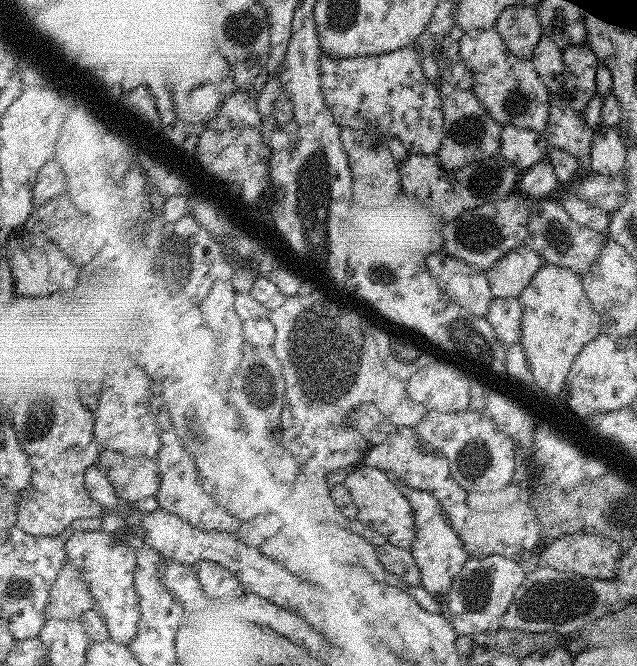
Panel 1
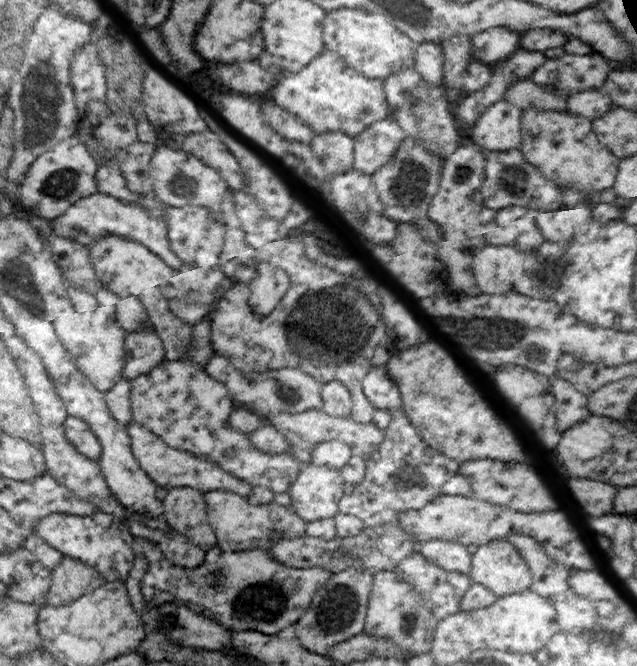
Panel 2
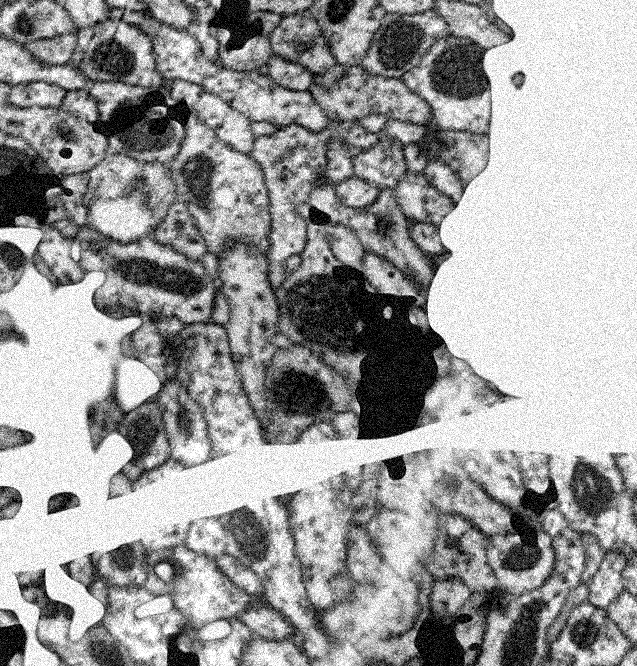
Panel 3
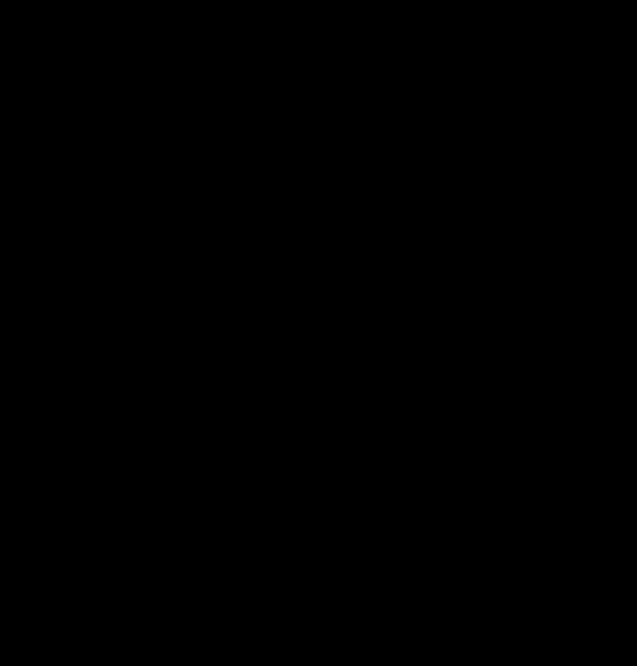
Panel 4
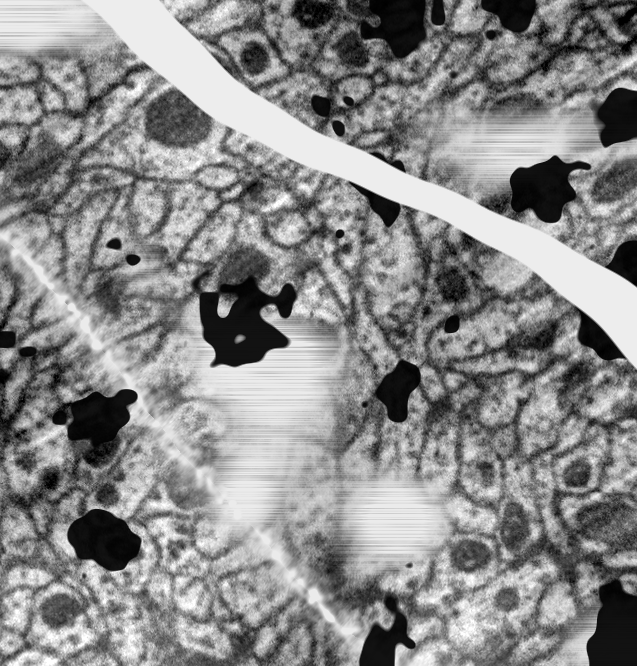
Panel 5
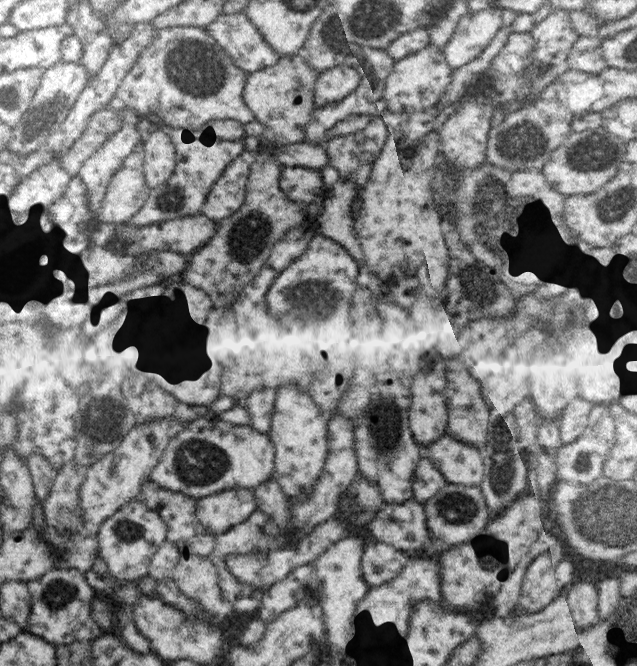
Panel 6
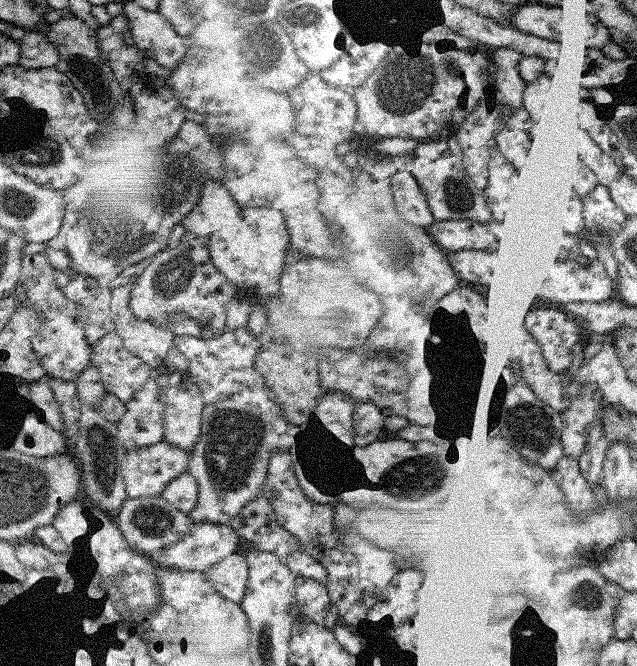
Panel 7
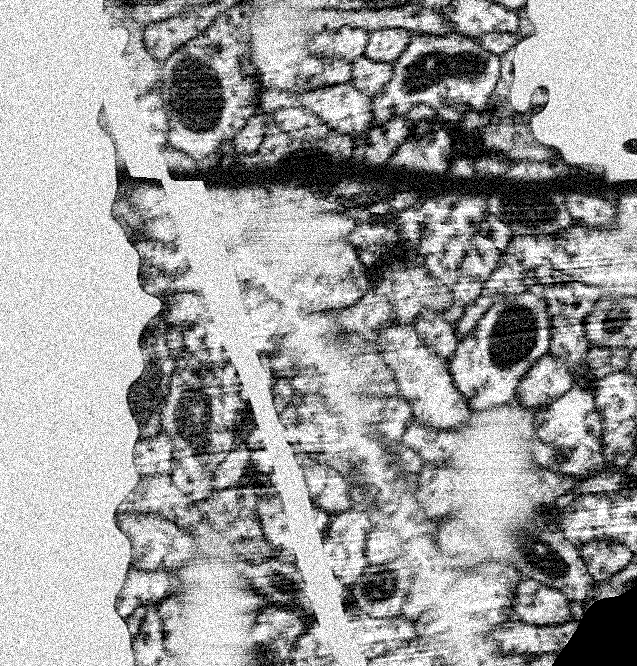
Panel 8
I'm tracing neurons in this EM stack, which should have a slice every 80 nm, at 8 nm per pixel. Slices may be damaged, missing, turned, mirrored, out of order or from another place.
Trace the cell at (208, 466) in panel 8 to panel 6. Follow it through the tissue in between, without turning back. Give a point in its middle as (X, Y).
(472, 291)

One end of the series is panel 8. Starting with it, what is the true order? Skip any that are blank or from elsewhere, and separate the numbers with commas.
8, 7, 6, 5, 3, 2, 1

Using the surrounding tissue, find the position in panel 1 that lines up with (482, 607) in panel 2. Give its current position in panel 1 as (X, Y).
(42, 168)

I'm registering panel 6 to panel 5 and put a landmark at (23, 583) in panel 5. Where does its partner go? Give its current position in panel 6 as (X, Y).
(15, 572)

